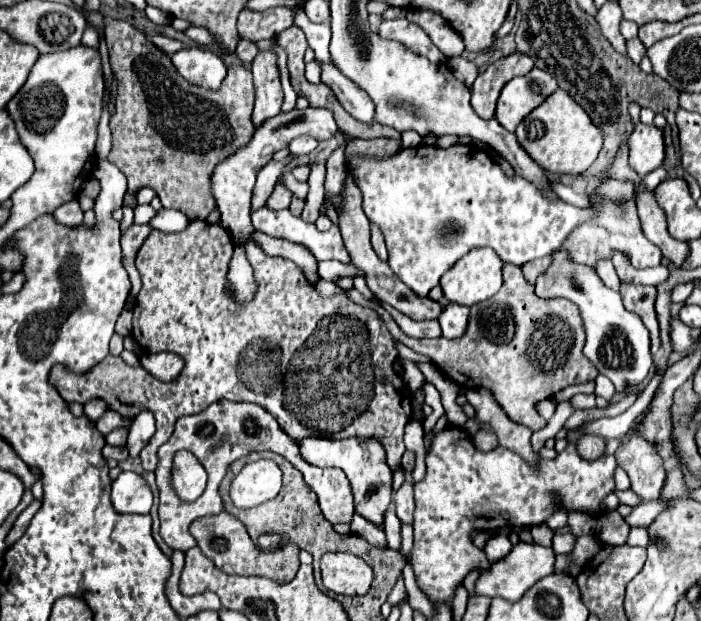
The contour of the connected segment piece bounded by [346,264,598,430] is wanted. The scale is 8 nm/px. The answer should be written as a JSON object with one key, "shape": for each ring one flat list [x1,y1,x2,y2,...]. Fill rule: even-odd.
{"shape":[[504,264,504,284,500,292,490,300,484,300,482,304,474,304,470,308,468,330,462,338,456,340,448,340,444,336,434,340,416,340,404,336,394,318,382,306,368,302,360,292,346,294,356,304,366,304,374,308,378,316,386,322,394,340,424,356,430,356,432,362,460,386,468,389,488,388,496,396,496,402,506,410,506,414,514,422,520,422,532,430,540,430,546,424,546,420,538,416,538,402,552,398,556,392,564,390,570,384,582,384,598,376,594,364,582,354,586,332,578,306,566,298,538,298,534,294,534,288,528,288,522,270,516,264],[498,302,508,308,504,316,498,314],[502,326,510,326,514,328,514,332,510,332,508,328,504,332]]}

